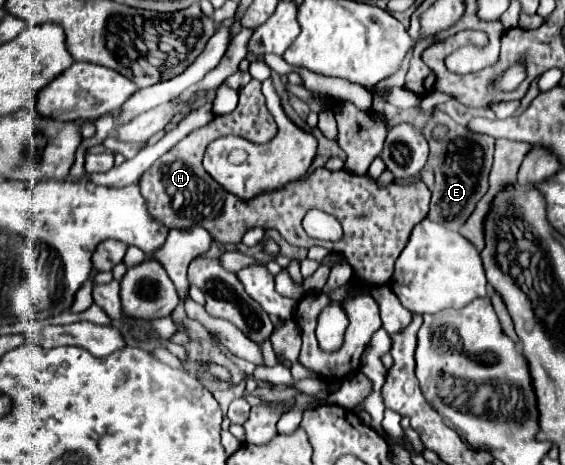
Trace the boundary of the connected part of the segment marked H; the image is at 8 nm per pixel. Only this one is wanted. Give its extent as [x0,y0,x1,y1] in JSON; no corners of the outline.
[139,80,431,284]

